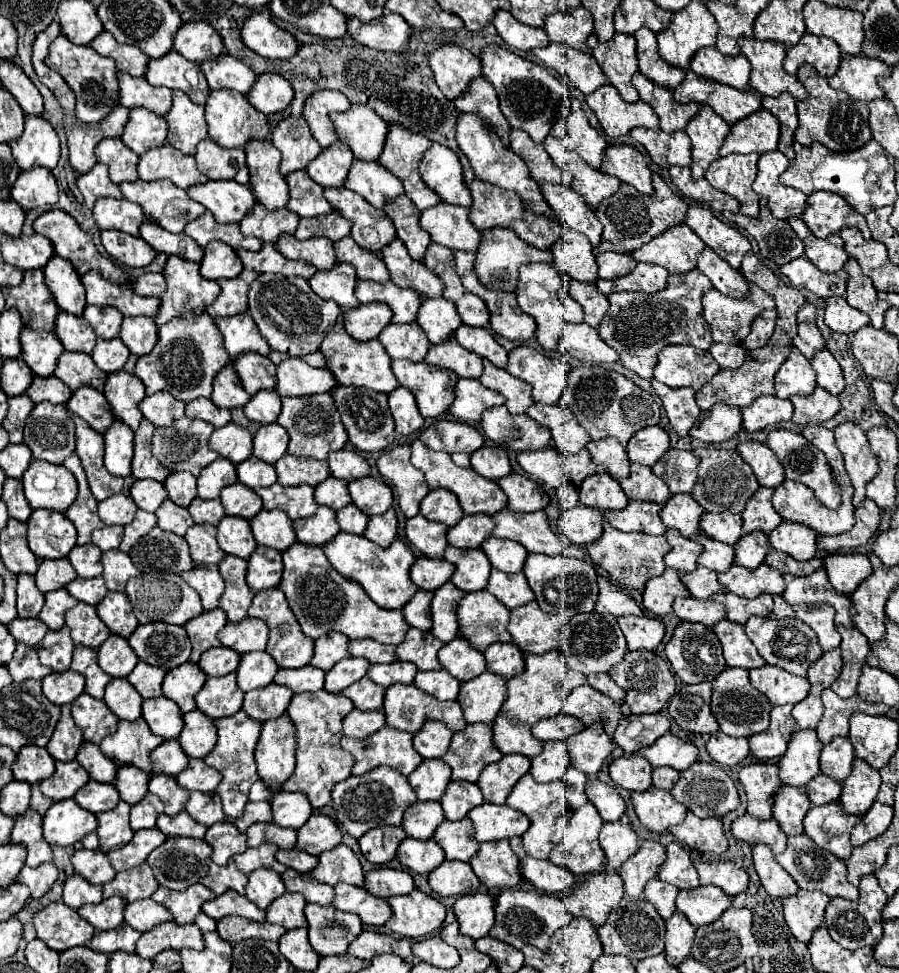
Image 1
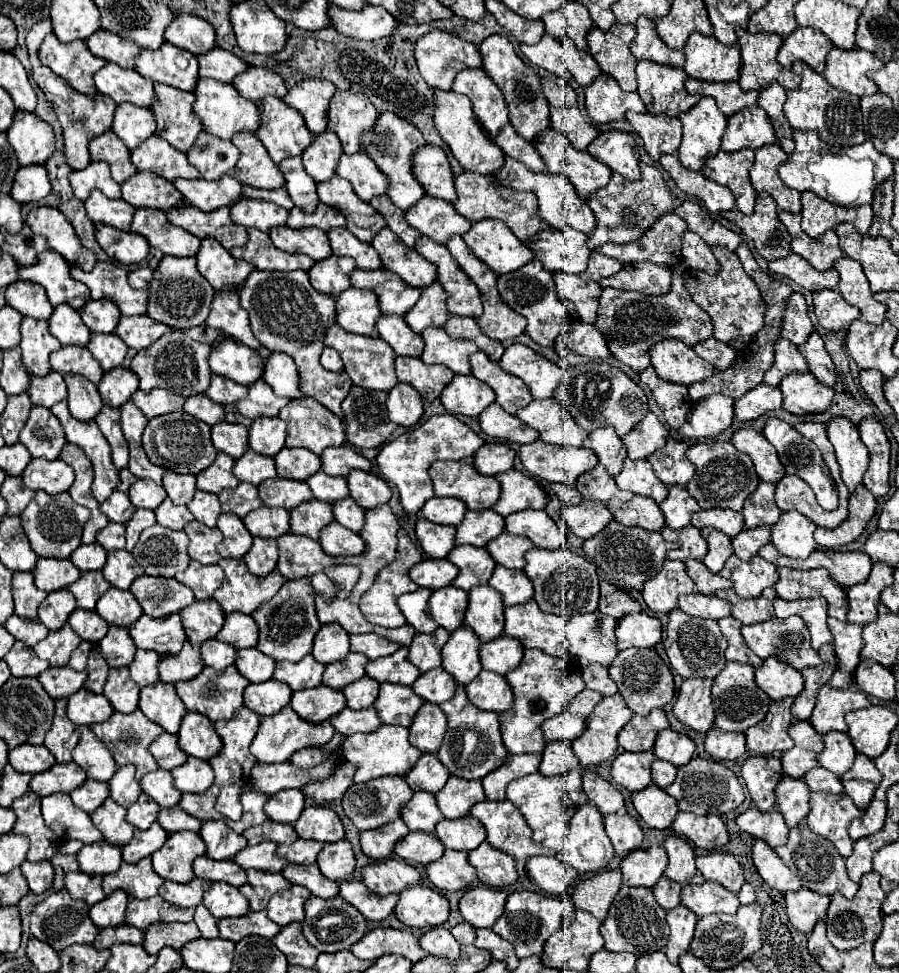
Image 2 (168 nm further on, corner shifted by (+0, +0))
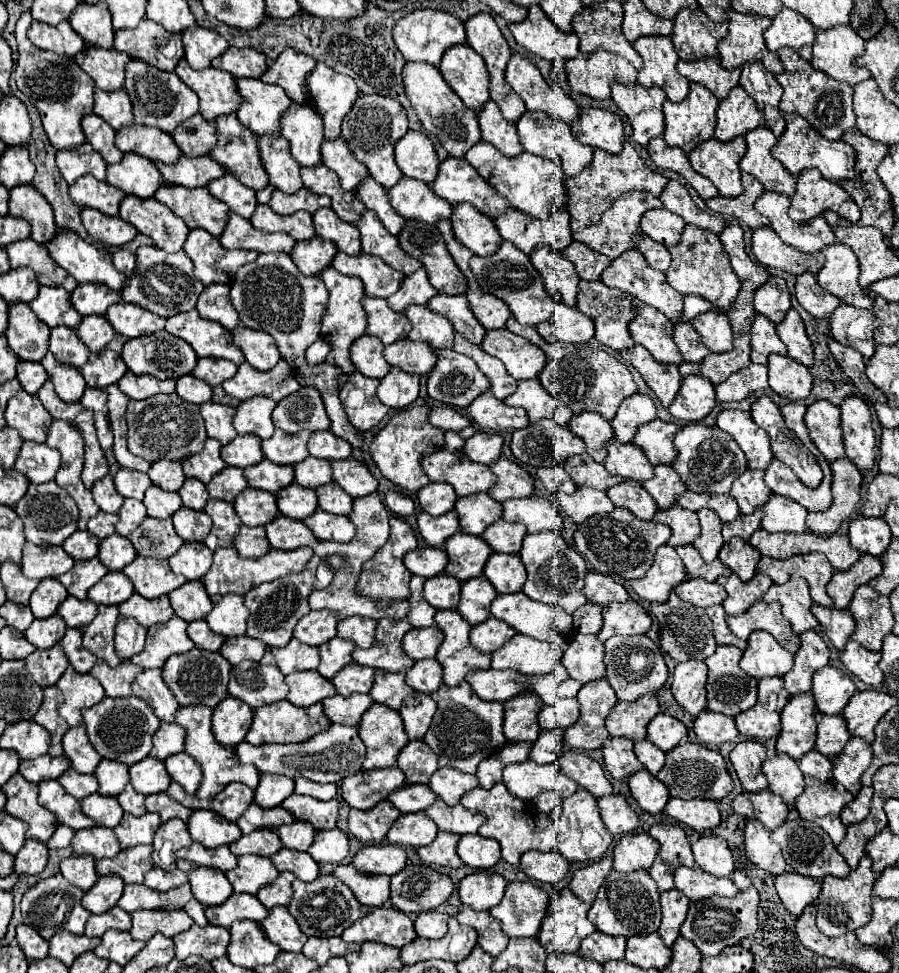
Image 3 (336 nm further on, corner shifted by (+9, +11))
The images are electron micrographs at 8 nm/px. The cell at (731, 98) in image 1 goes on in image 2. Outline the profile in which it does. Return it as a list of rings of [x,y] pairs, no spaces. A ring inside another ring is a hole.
[[[687,78],[685,90],[689,94],[715,98],[717,108],[725,116],[733,116],[743,108],[755,106],[759,100],[759,92],[743,92],[737,82],[701,82],[695,78]]]

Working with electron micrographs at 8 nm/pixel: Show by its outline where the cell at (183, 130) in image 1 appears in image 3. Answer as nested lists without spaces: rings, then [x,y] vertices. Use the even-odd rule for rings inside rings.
[[[138,59],[126,63],[124,91],[132,101],[134,123],[138,125],[150,125],[166,133],[172,133],[172,129],[176,129],[178,123],[198,113],[198,95],[194,95],[186,85],[182,85],[180,77],[174,71],[160,71]]]

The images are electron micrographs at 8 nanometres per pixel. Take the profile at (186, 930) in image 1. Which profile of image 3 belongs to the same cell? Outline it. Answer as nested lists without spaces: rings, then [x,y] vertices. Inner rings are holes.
[[[134,911],[132,913],[132,929],[130,935],[134,939],[148,941],[154,933],[162,933],[166,937],[174,937],[192,927],[192,919],[186,911]]]

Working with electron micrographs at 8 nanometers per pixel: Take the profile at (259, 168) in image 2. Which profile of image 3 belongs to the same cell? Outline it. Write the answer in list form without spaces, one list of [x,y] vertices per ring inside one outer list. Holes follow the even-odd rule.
[[[236,113],[216,119],[216,139],[216,145],[208,153],[214,161],[254,191],[268,185],[268,177],[262,173],[262,163],[258,161],[258,137],[236,119]]]

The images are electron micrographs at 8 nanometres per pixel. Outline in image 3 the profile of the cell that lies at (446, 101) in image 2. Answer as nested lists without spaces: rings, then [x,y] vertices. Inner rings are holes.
[[[406,63],[402,71],[402,81],[406,95],[418,113],[418,119],[426,133],[434,135],[442,147],[454,155],[454,157],[464,157],[466,151],[480,141],[480,127],[478,127],[478,117],[474,109],[468,109],[462,99],[446,85],[444,77],[440,71],[430,65],[430,63]]]

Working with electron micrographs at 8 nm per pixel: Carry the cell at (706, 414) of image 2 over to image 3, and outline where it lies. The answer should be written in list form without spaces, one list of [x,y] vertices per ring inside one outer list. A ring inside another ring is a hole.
[[[688,375],[682,379],[680,391],[670,405],[670,413],[674,419],[680,421],[700,421],[712,411],[714,405],[716,395],[710,379],[700,375]]]

